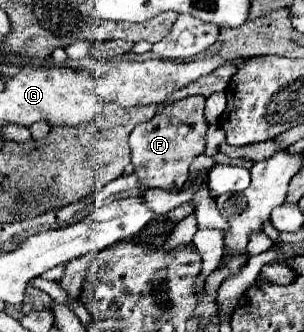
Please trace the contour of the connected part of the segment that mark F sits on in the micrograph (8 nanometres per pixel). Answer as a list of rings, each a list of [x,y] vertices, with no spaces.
[[[193,95],[181,101],[175,101],[165,107],[165,111],[151,121],[133,129],[129,143],[131,143],[131,161],[135,165],[135,173],[139,183],[145,187],[159,187],[159,189],[187,189],[189,181],[189,165],[193,157],[205,151],[205,133],[207,133],[207,119],[203,115],[205,97]]]

